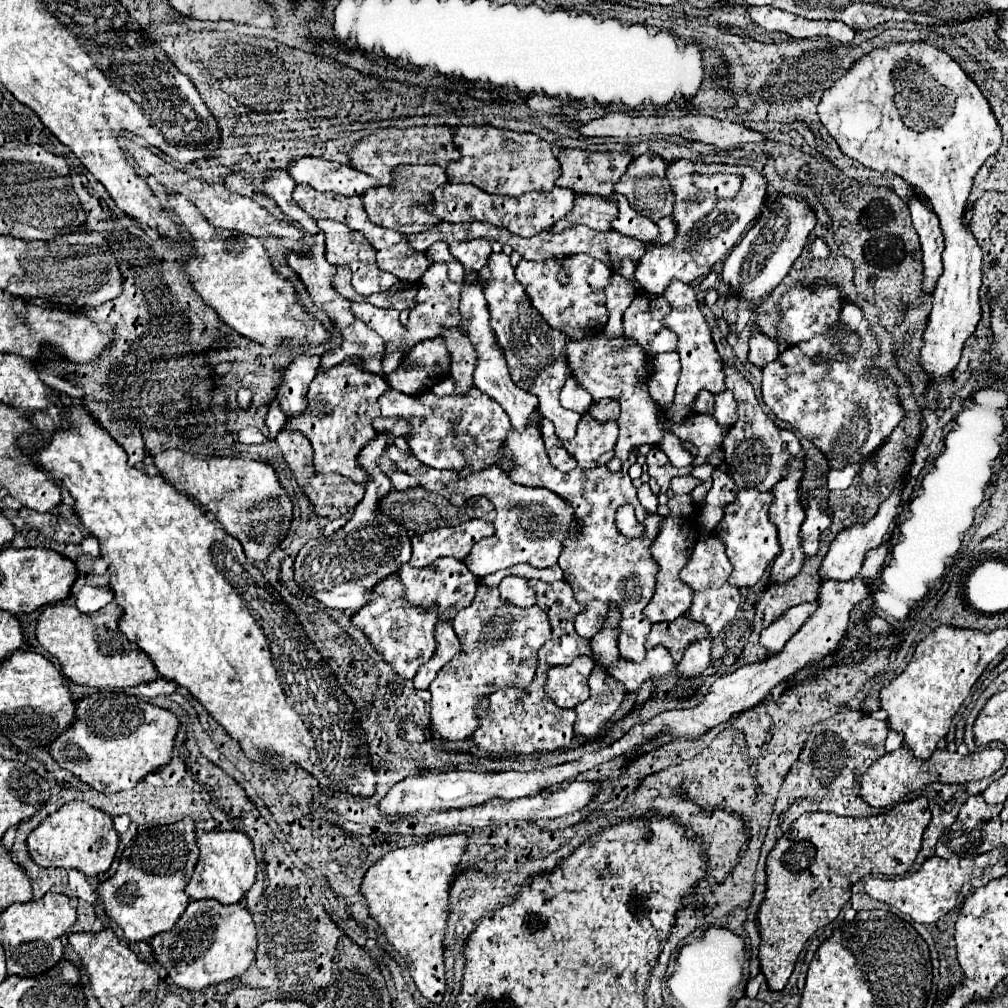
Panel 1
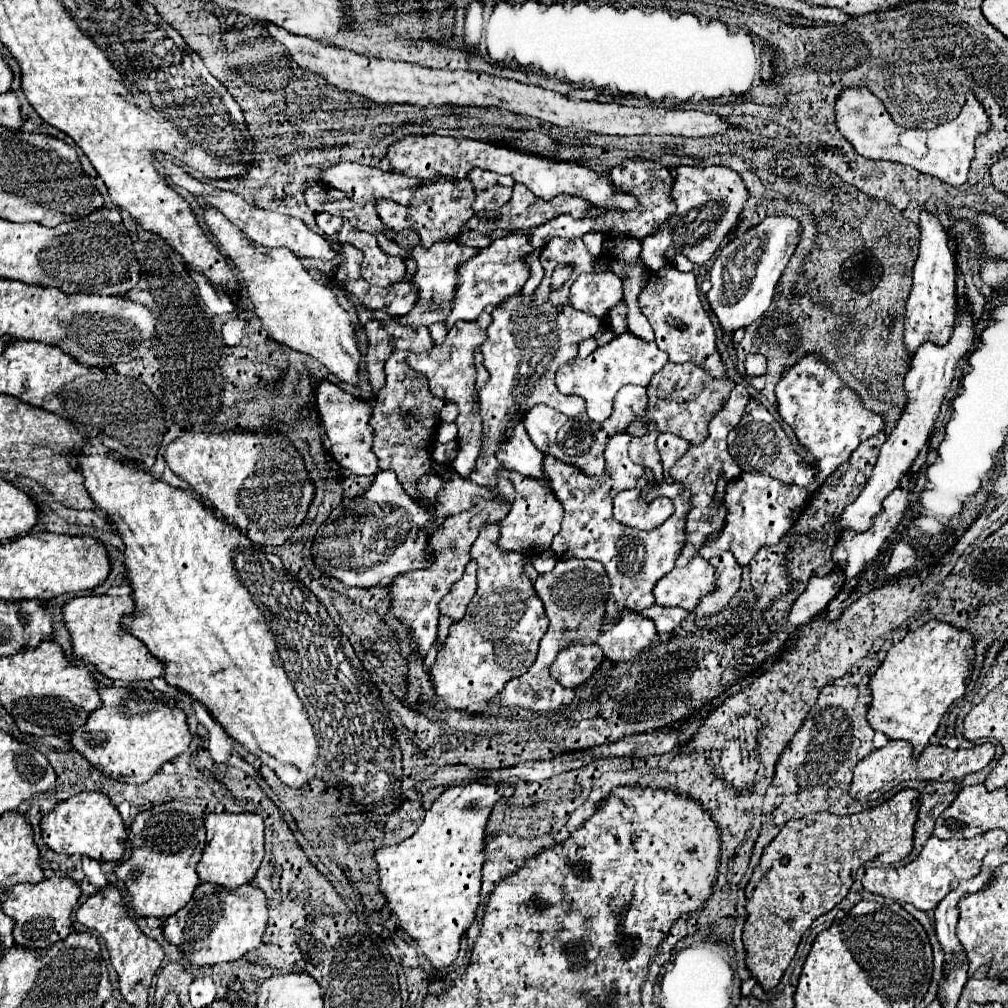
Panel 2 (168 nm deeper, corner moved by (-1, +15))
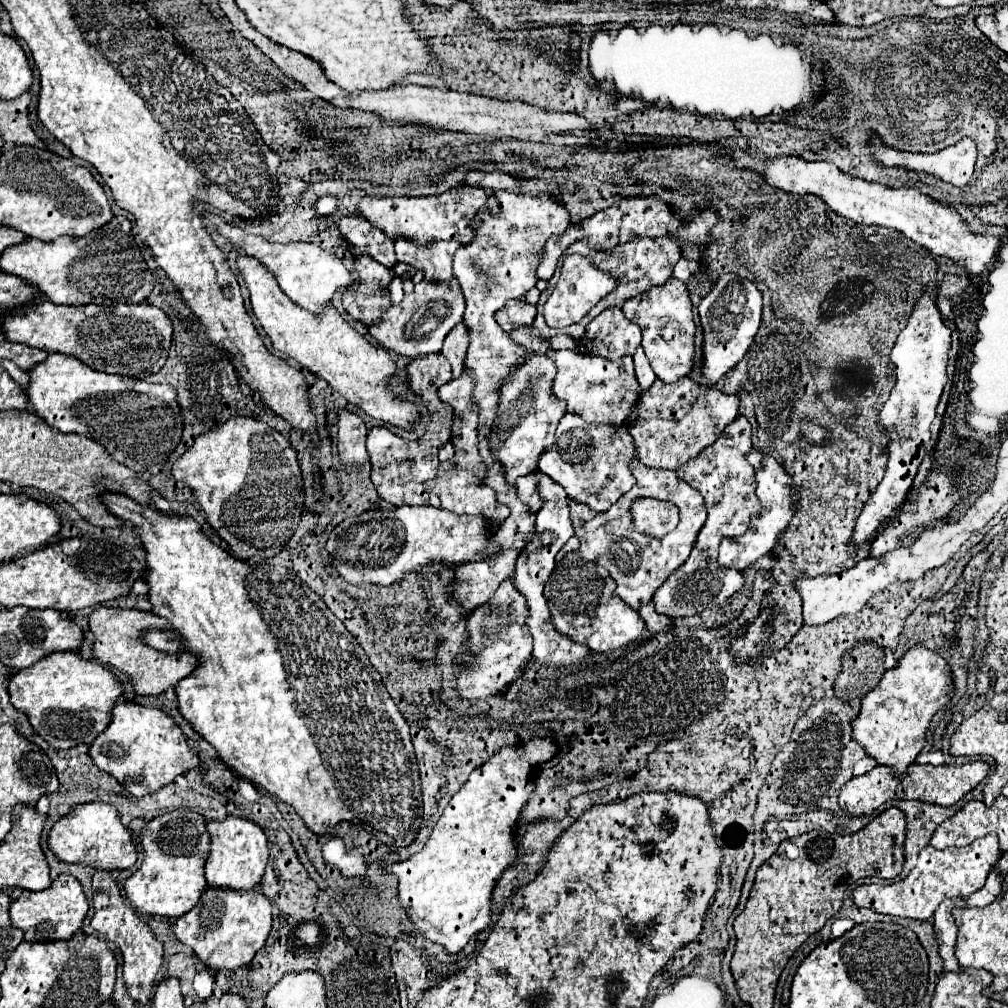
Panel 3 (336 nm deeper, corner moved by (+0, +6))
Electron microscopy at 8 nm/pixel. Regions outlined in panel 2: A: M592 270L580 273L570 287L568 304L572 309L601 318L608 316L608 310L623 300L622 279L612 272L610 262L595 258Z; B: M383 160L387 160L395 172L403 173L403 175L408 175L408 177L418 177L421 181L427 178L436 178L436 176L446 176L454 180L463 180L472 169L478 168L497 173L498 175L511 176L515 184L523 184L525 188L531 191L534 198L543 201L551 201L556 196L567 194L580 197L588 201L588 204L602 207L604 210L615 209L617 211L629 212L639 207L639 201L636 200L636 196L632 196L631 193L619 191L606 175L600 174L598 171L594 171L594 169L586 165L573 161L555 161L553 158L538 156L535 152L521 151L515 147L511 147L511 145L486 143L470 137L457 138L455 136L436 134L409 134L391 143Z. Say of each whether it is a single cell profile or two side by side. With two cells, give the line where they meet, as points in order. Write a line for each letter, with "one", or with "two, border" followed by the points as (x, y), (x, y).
A: one
B: one

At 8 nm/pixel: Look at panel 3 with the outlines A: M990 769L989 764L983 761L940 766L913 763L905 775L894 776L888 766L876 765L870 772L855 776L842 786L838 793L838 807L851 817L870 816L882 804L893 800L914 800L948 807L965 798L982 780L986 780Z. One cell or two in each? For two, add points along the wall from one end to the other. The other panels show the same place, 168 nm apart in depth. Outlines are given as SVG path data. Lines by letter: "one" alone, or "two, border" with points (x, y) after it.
A: one

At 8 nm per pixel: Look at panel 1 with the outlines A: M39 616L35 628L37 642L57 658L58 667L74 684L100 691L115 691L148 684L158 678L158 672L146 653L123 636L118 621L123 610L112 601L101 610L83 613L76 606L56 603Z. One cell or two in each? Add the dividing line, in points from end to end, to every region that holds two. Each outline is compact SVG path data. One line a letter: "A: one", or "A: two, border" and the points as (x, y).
A: one

